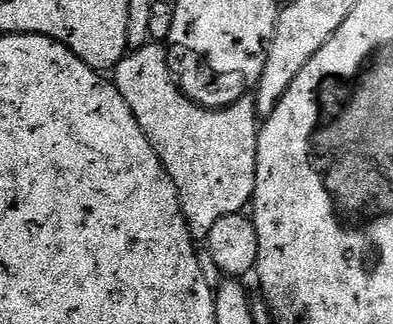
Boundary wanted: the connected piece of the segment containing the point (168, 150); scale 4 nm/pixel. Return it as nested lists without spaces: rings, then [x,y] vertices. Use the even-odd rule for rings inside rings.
[[[151,42],[142,48],[133,49],[123,56],[117,68],[112,72],[112,83],[120,90],[124,102],[132,110],[140,130],[148,138],[152,150],[160,158],[164,170],[172,178],[178,191],[182,213],[195,242],[205,242],[208,234],[212,234],[212,226],[220,222],[220,218],[228,218],[228,214],[242,212],[253,201],[256,186],[256,150],[258,149],[258,129],[260,117],[258,105],[253,95],[247,94],[239,98],[230,107],[215,110],[202,108],[194,104],[179,88],[173,73],[169,70],[166,57],[167,49],[161,43]]]

